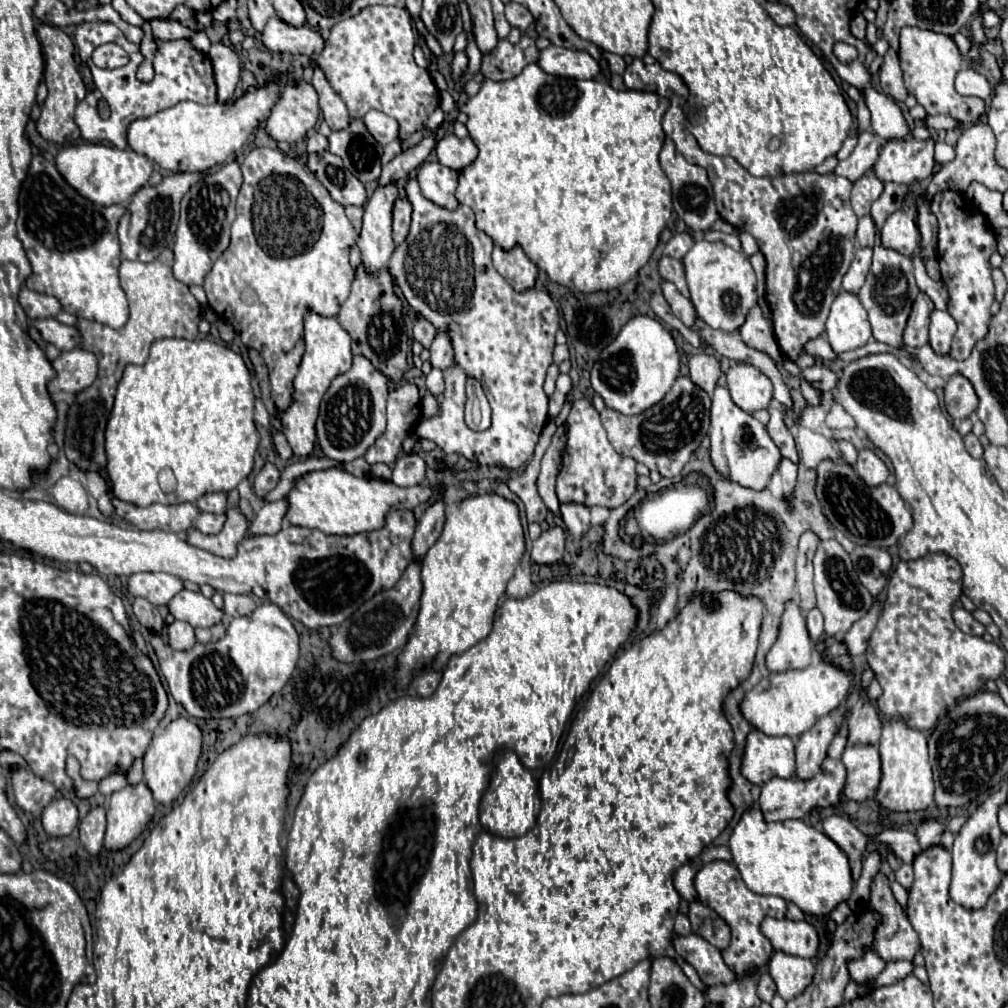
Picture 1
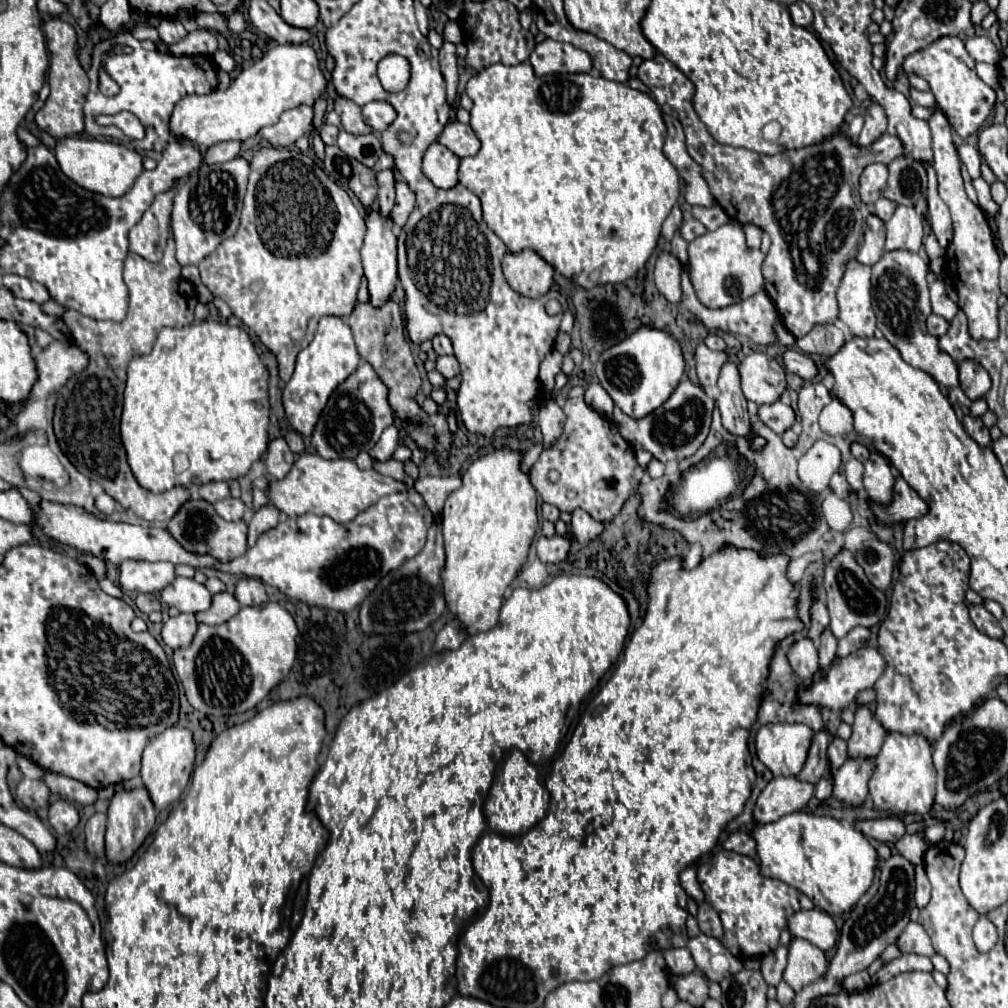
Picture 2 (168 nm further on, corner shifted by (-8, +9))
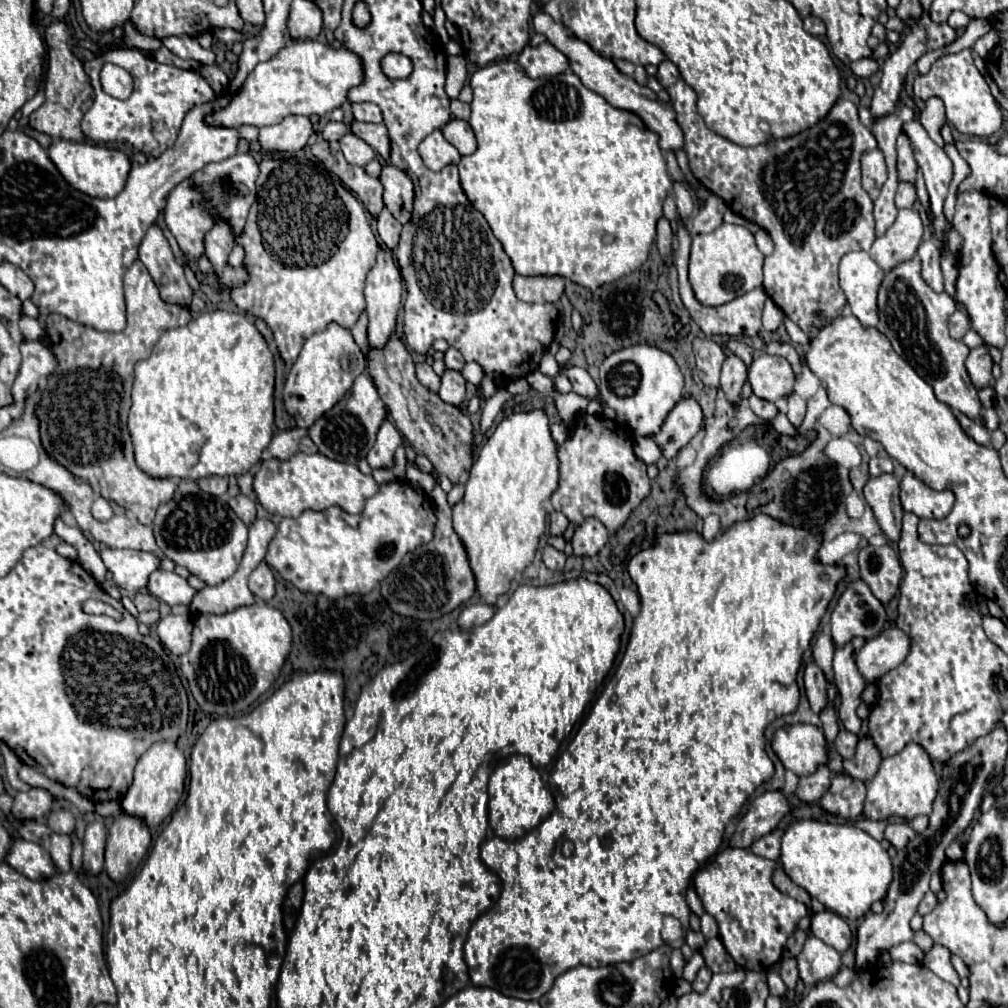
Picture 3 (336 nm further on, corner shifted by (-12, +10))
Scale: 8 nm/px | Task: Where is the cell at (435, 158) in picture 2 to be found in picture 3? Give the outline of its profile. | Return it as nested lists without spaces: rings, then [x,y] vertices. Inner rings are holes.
[[[440,130],[426,136],[424,142],[420,144],[418,152],[420,152],[424,164],[434,172],[442,170],[444,166],[460,162],[460,152],[442,136]]]

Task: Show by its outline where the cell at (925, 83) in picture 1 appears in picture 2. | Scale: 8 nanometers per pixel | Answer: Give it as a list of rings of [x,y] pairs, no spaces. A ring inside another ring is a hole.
[[[940,37],[926,49],[920,49],[918,53],[904,59],[902,69],[910,75],[922,75],[930,83],[930,91],[936,97],[938,107],[946,115],[952,129],[962,137],[970,137],[982,129],[982,125],[988,121],[990,111],[996,103],[996,93],[990,89],[974,71],[974,59],[968,55],[962,39],[958,37]]]

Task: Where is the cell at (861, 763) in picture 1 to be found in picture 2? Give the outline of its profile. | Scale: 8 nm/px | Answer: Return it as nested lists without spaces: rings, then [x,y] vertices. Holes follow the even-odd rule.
[[[848,759],[840,769],[832,769],[834,789],[832,797],[842,803],[860,807],[868,797],[868,779],[872,775],[870,759]]]

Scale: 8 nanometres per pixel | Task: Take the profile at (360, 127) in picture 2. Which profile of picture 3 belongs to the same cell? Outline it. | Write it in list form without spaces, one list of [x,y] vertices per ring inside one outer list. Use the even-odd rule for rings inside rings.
[[[352,122],[352,134],[356,134],[358,138],[362,138],[364,142],[368,142],[384,160],[388,160],[390,156],[390,138],[388,138],[388,130],[384,124],[366,124],[366,122]]]

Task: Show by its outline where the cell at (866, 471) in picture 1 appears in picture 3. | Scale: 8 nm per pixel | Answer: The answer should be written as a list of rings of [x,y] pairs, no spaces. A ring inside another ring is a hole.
[[[880,474],[870,478],[864,486],[864,498],[872,508],[882,532],[898,542],[900,538],[900,520],[902,520],[902,504],[900,504],[900,484],[892,474]]]

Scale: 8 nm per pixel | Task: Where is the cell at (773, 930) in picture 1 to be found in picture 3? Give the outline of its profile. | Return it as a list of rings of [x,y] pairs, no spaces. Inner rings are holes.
[[[832,910],[812,914],[810,932],[838,952],[844,952],[852,942],[852,934],[850,934],[848,924]]]

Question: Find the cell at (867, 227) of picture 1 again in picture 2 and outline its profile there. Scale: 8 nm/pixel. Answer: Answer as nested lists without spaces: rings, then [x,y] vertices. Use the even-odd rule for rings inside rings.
[[[880,197],[880,199],[874,203],[874,213],[876,213],[882,221],[888,221],[888,219],[892,217],[892,213],[894,213],[896,207],[898,207],[898,205],[896,205],[894,201],[888,201],[886,197]]]

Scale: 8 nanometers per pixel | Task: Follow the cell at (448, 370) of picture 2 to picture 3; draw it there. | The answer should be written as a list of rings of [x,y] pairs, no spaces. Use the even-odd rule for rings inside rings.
[[[446,370],[442,376],[442,388],[440,388],[440,398],[452,406],[460,406],[464,396],[466,396],[466,380],[458,370]]]

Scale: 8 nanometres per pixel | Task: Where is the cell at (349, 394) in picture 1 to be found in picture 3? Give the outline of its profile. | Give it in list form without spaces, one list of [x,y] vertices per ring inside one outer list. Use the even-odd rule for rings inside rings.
[[[362,372],[352,384],[352,388],[344,394],[344,398],[308,428],[308,436],[318,446],[320,454],[338,462],[358,464],[362,458],[366,458],[372,444],[376,442],[376,434],[380,426],[386,422],[386,416],[388,412],[382,398],[378,396],[370,376]]]

